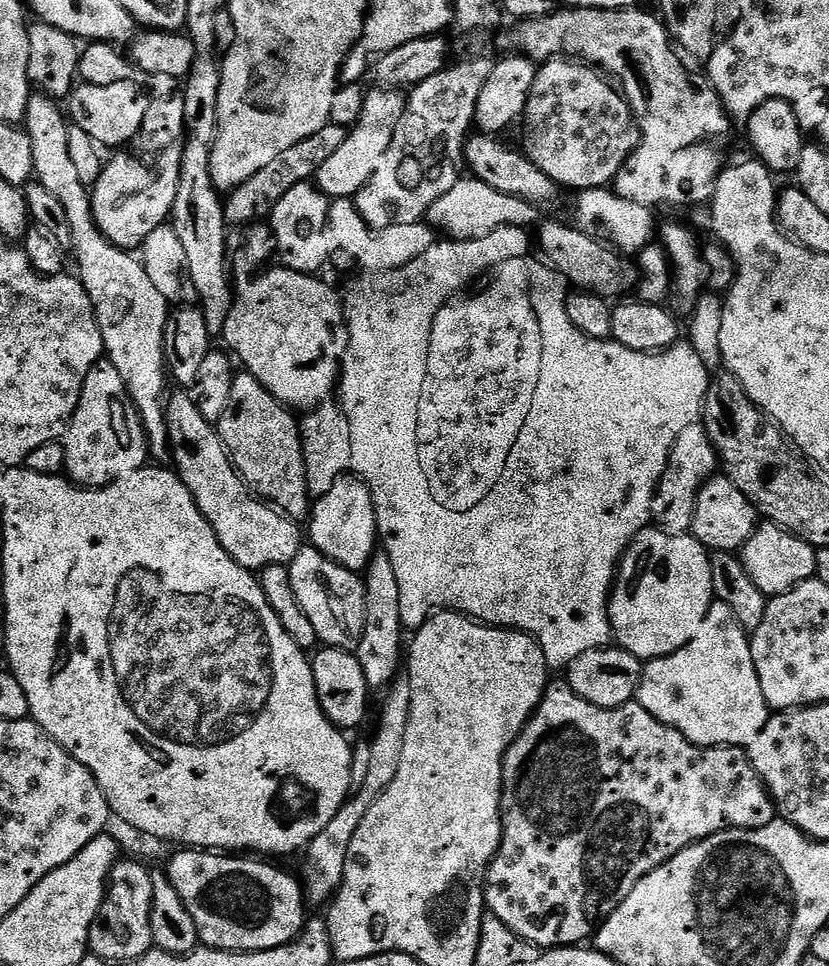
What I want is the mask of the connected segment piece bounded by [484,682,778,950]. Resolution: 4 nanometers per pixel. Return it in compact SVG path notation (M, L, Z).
M552 682L544 692L543 702L536 707L536 713L530 717L527 726L508 747L508 753L504 756L504 793L500 799L502 842L486 873L484 903L487 911L506 922L506 926L510 926L514 934L536 944L542 950L580 946L628 897L630 890L634 890L638 882L646 878L646 874L650 874L691 844L719 832L731 832L733 828L762 828L777 819L777 816L776 805L772 803L767 788L760 783L743 747L699 748L697 744L691 744L678 730L658 722L658 718L654 718L654 714L647 712L638 702L623 704L621 708L599 708L574 694L574 690L567 683Z

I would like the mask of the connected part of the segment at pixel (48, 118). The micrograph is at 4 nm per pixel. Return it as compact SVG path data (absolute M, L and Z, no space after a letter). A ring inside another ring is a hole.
M43 94L29 95L27 116L23 120L23 127L30 138L30 146L34 150L35 179L65 210L67 239L72 239L72 252L76 255L76 264L80 267L78 279L84 284L86 294L92 303L92 314L96 317L98 326L102 330L102 342L106 353L107 363L122 374L122 382L126 382L126 390L130 394L133 406L138 410L140 421L144 427L144 437L148 440L148 450L151 459L164 462L169 459L168 423L164 417L166 407L166 391L164 392L164 376L166 380L166 361L164 359L164 331L168 325L170 315L169 301L165 300L161 285L157 284L153 273L145 268L139 259L136 260L131 251L114 246L98 230L92 213L92 197L89 185L78 178L78 169L70 159L70 144L68 142L69 121L62 111L61 105L51 96Z

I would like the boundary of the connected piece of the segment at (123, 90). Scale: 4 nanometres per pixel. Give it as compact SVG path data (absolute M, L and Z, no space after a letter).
M118 78L110 86L94 86L80 82L66 98L66 112L71 123L86 130L86 134L90 134L97 146L104 147L105 144L108 148L116 148L119 144L128 144L139 137L142 118L146 118L149 103L150 96L138 85L131 84L124 78Z

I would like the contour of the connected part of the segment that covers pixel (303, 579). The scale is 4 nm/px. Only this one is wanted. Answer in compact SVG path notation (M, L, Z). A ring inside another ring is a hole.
M301 547L300 552L287 565L290 582L294 586L294 598L302 606L302 614L314 625L314 634L321 645L351 652L362 642L364 625L364 581L357 573L346 570L326 558L317 548Z

